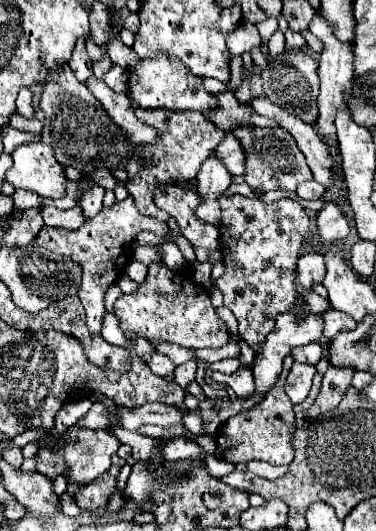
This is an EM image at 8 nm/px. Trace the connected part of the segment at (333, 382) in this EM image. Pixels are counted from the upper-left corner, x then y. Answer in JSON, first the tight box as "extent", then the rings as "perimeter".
{"extent":[314,367,356,413],"perimeter":[[[338,367],[338,369],[328,369],[326,371],[326,375],[322,379],[320,393],[314,401],[320,409],[320,413],[334,409],[342,401],[342,395],[350,387],[350,381],[352,381],[354,373],[356,371],[352,371],[350,367]]]}

